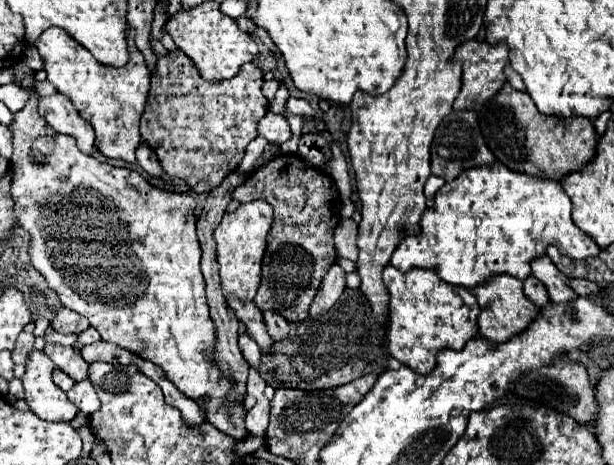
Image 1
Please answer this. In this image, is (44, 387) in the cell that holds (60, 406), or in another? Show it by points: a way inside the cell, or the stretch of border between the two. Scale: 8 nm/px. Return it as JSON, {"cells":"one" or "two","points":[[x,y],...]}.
{"cells":"one","points":[[47,400]]}

